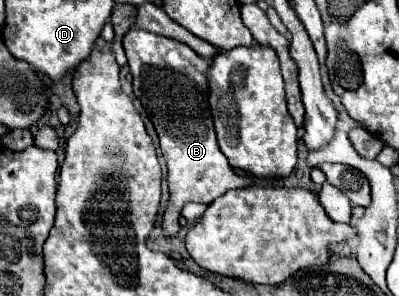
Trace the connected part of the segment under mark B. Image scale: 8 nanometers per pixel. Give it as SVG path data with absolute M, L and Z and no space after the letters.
M129 30L123 38L123 48L133 76L133 92L141 100L159 134L161 152L167 162L171 198L163 216L163 230L167 234L175 234L179 230L179 210L185 202L208 205L231 188L251 186L253 180L249 176L235 174L217 146L213 118L209 112L209 62L187 44L147 30Z

